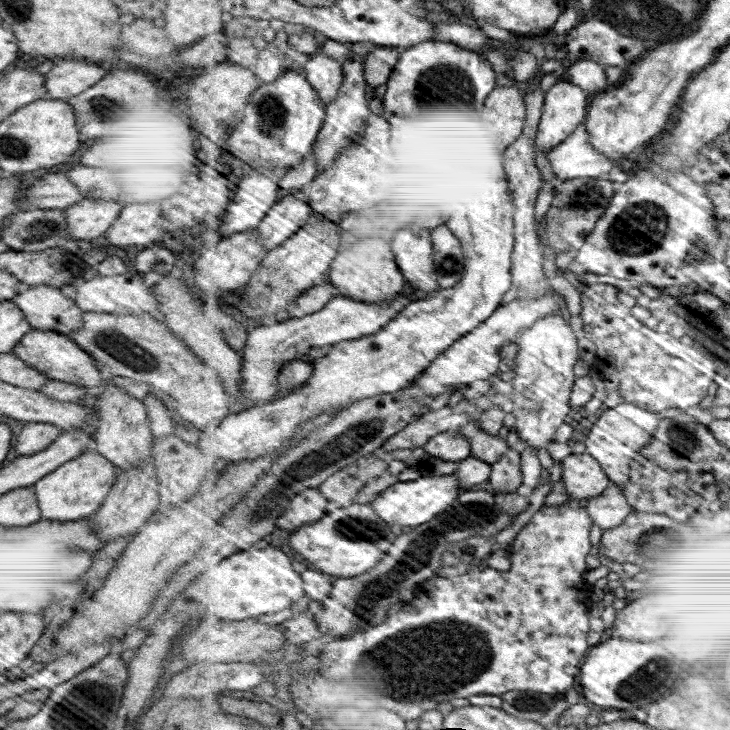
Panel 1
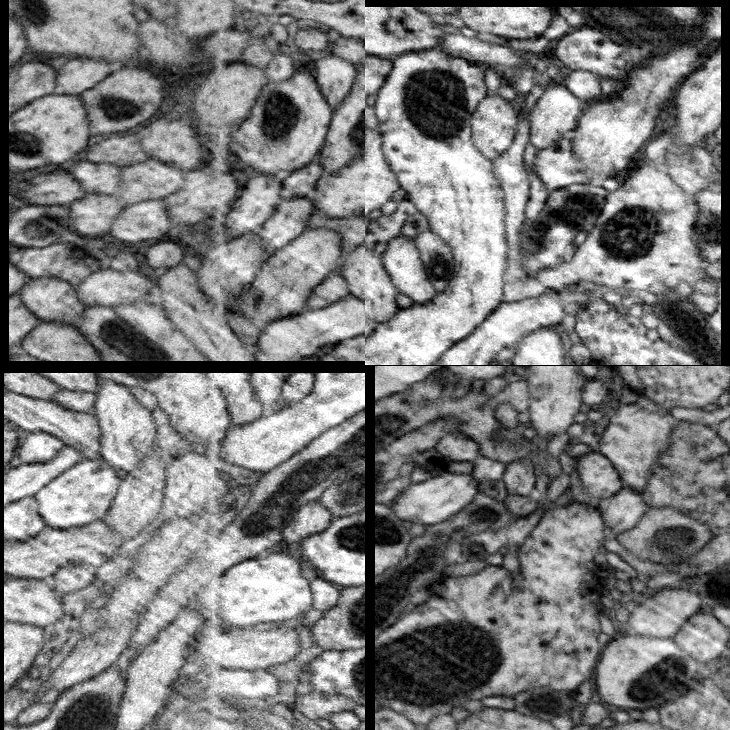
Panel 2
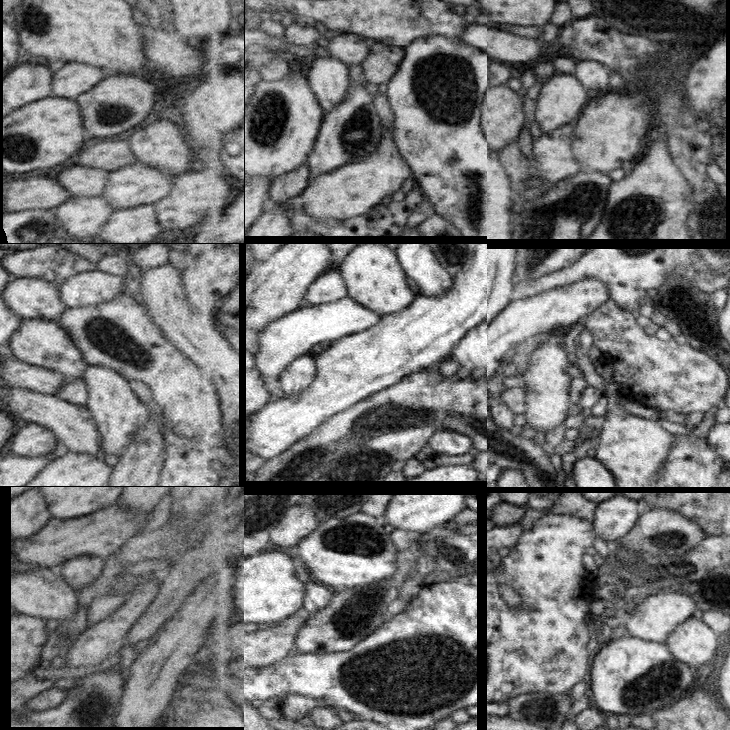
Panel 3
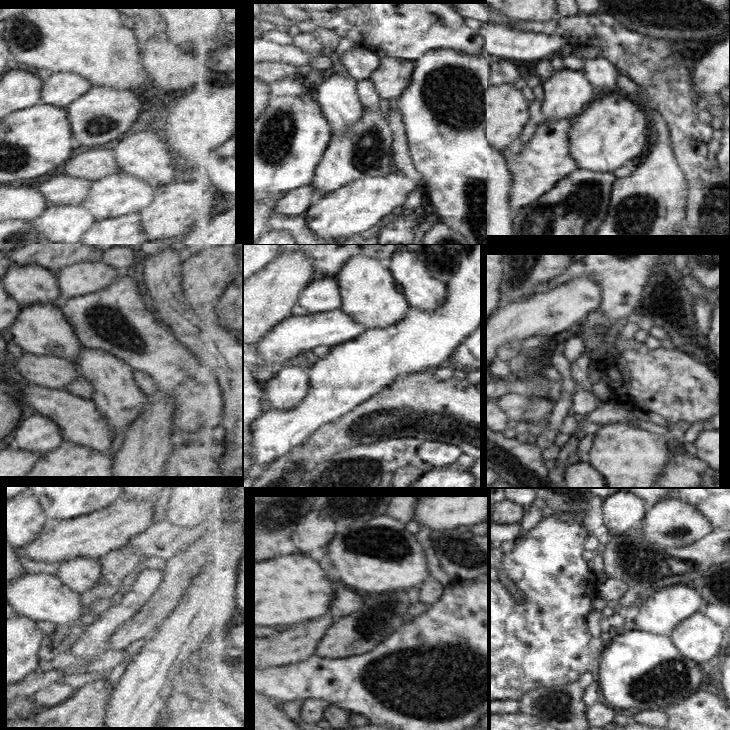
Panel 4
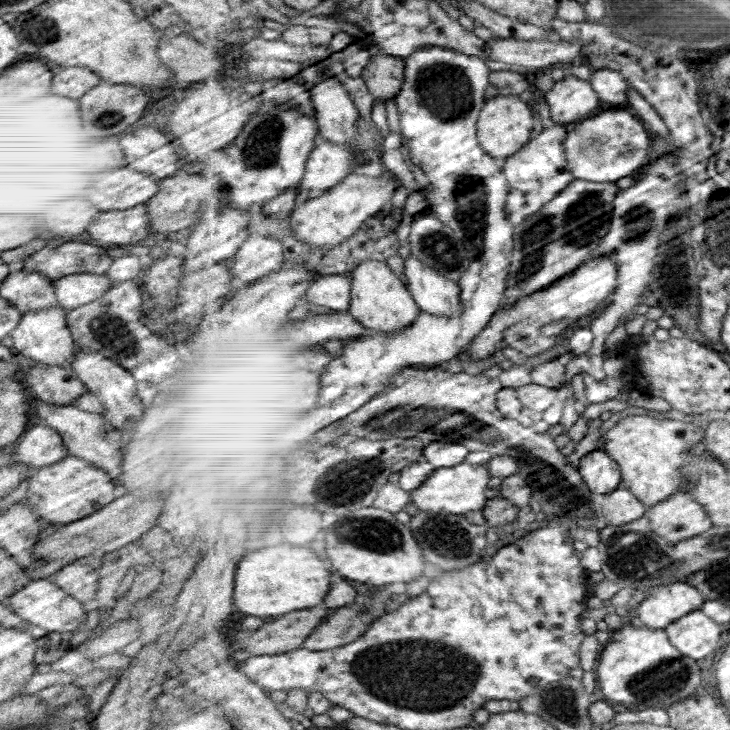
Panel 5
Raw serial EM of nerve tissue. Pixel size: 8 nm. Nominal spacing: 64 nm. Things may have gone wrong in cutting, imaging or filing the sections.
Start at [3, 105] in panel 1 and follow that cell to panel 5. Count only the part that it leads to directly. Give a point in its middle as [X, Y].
[30, 80]

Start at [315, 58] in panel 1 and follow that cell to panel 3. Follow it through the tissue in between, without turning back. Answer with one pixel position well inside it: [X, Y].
[329, 78]

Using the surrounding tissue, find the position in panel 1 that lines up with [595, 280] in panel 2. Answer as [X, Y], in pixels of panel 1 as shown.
[604, 273]

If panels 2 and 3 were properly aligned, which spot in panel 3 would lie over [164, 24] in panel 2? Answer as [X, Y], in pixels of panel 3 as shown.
[158, 28]

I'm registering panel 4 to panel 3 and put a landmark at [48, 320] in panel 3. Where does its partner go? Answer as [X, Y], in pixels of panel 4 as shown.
[50, 311]

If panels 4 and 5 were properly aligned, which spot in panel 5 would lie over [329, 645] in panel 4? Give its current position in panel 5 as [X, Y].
[317, 635]

